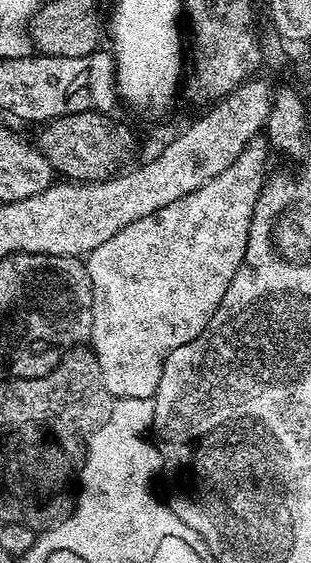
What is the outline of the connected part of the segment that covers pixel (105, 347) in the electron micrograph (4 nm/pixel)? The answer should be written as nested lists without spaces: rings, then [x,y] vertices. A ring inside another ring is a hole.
[[[266,138],[251,139],[237,159],[223,173],[201,185],[201,189],[125,225],[125,229],[113,233],[109,241],[97,245],[86,256],[93,289],[93,329],[89,343],[101,369],[101,381],[116,400],[150,400],[159,387],[169,353],[196,339],[221,305],[225,289],[229,289],[245,257],[253,209],[268,174],[267,151]]]

